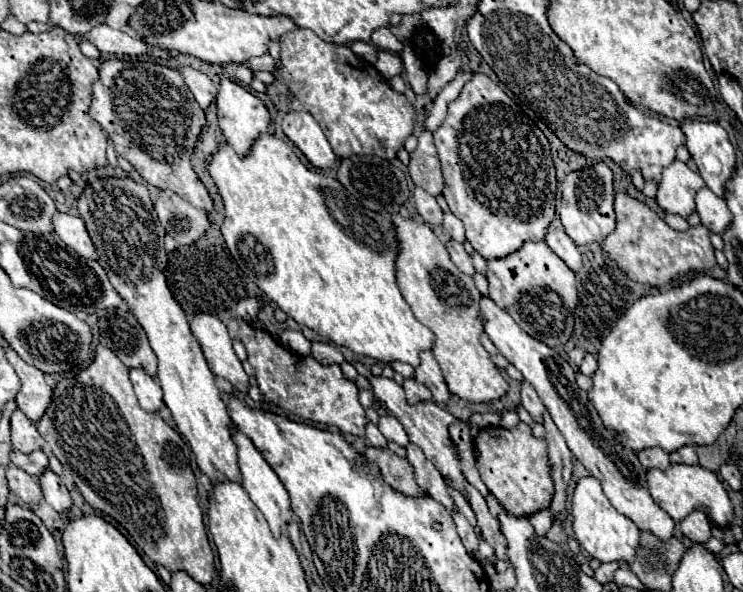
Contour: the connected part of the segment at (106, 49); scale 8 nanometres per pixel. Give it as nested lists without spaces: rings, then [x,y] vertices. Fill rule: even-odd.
[[[98,24],[98,26],[94,26],[92,30],[88,30],[84,34],[72,34],[72,36],[78,42],[82,42],[82,40],[92,42],[102,54],[114,54],[114,56],[124,56],[124,54],[126,56],[140,56],[144,52],[156,54],[156,56],[166,56],[168,54],[168,52],[162,52],[162,50],[146,48],[144,42],[134,40],[132,36],[128,36],[122,30],[112,30],[106,24]]]

